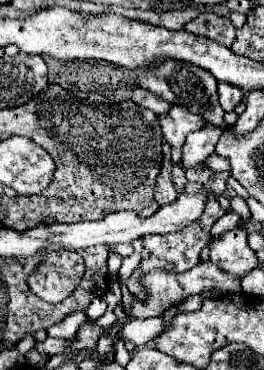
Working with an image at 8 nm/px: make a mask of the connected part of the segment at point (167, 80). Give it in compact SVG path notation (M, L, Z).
M161 62L157 68L145 70L143 76L139 76L139 86L159 94L161 98L165 98L171 104L175 102L177 106L191 108L191 112L203 116L209 124L217 126L222 132L227 130L227 124L223 120L225 112L217 100L217 82L215 82L215 78L211 78L211 74L199 70L197 66L191 66L187 62Z

